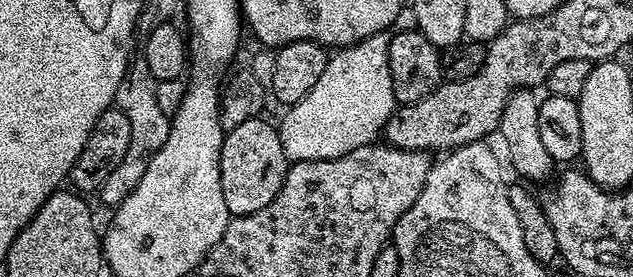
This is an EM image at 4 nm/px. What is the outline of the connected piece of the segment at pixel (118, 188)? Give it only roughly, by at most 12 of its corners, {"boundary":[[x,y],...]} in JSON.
{"boundary":[[127,71],[114,105],[132,135],[120,167],[104,179],[103,203],[117,207],[164,147],[170,118],[150,73]]}

